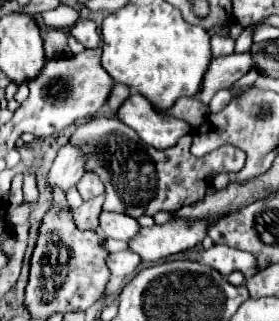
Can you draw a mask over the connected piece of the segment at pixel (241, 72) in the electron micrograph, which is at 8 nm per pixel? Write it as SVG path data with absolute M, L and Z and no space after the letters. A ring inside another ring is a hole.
M247 50L243 54L233 52L227 56L215 58L203 78L203 88L197 98L207 104L217 90L231 88L241 76L245 76L251 70L251 66L253 66L251 64L251 50Z

